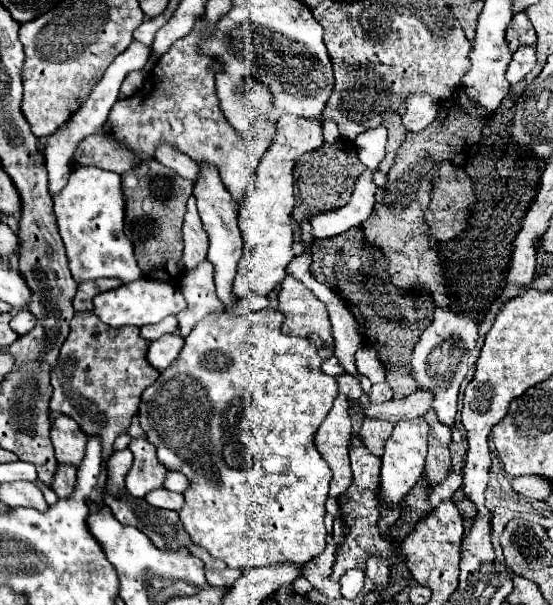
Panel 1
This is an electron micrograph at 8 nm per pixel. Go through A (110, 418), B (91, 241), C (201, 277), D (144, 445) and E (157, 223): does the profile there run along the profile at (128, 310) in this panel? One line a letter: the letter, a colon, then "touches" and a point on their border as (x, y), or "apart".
A: touches (110, 324)
B: touches (131, 281)
C: touches (185, 300)
D: apart
E: touches (161, 280)

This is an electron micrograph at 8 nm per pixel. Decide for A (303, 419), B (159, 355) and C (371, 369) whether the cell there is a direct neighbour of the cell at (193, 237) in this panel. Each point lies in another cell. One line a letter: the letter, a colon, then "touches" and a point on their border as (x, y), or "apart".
A: touches (202, 223)
B: apart
C: apart

